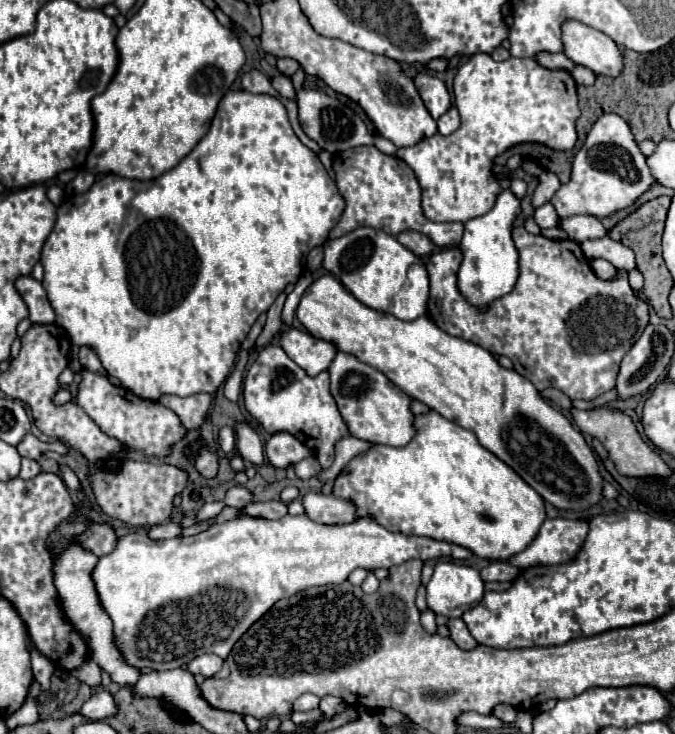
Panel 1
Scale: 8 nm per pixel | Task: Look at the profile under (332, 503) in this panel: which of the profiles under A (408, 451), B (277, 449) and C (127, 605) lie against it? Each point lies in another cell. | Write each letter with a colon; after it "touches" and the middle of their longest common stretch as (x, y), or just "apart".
A: touches (346, 501)
B: apart
C: touches (325, 523)

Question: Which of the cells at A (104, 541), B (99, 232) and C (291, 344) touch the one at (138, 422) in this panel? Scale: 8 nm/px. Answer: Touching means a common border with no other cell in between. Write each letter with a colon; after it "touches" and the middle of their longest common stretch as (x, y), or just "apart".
A: apart
B: touches (137, 395)
C: apart

